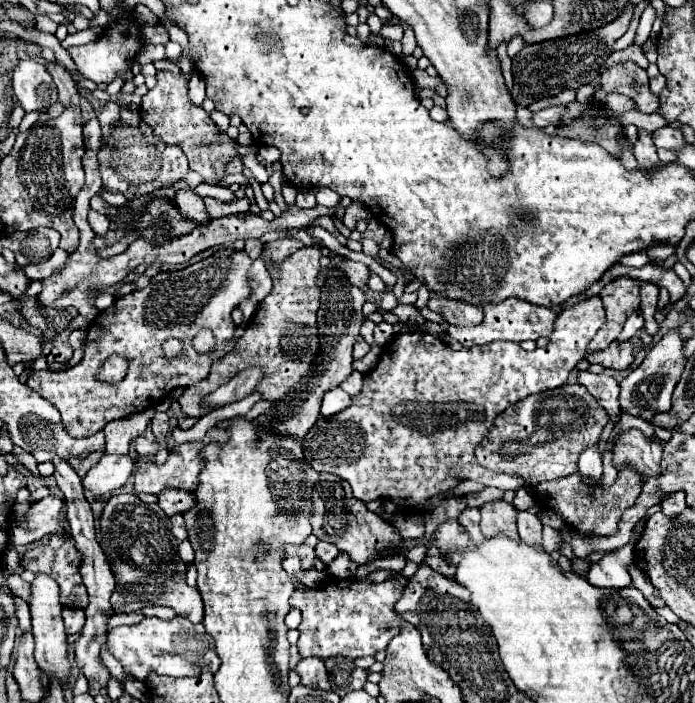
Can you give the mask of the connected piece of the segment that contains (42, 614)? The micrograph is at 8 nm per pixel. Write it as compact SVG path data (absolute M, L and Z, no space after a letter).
M37 573L35 581L31 583L31 597L29 597L31 621L33 621L33 637L35 637L35 661L47 673L47 677L59 677L61 683L69 679L69 659L67 659L67 643L65 643L65 629L61 619L61 601L59 601L59 585L53 577L45 573Z

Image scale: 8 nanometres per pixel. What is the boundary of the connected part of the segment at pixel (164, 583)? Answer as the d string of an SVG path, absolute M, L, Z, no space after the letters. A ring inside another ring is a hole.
M115 493L103 509L101 531L101 539L107 543L107 549L115 559L113 573L119 577L111 595L113 609L131 613L147 605L169 605L177 615L191 623L203 621L203 601L197 589L189 587L185 581L185 563L177 555L169 517L157 503L143 503L133 493Z

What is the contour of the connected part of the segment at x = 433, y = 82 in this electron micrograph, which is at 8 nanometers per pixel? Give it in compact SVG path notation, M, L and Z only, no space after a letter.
M418 68L412 72L412 76L419 87L435 89L442 97L447 96L447 86L439 76L432 77L425 70Z

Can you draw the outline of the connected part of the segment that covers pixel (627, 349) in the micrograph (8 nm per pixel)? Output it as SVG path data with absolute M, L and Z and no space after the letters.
M625 341L625 343L611 343L607 349L589 355L587 361L599 363L609 369L627 369L633 363L633 357L635 357L633 345L629 341Z

